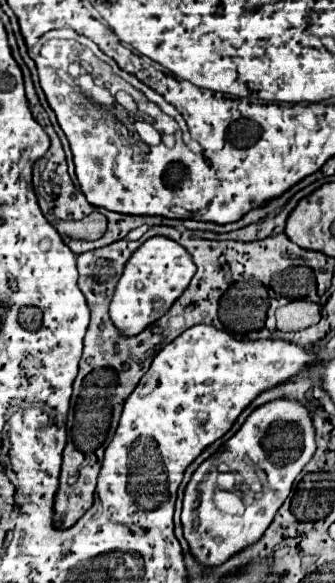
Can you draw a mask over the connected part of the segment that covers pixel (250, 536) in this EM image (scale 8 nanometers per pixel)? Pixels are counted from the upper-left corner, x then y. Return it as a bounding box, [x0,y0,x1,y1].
[182,397,316,567]

